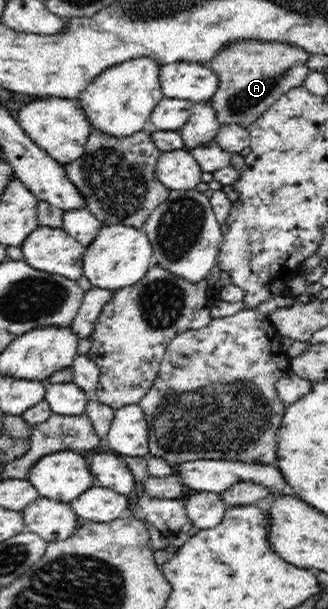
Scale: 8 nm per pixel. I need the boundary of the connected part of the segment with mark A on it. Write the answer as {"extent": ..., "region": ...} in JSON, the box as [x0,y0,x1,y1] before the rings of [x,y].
{"extent":[208,39,312,126],"region":[[[236,39],[224,45],[208,62],[219,77],[218,90],[211,100],[218,122],[221,125],[250,126],[277,103],[280,97],[303,86],[306,76],[312,72],[307,64],[311,55],[297,45],[281,41]]]}

